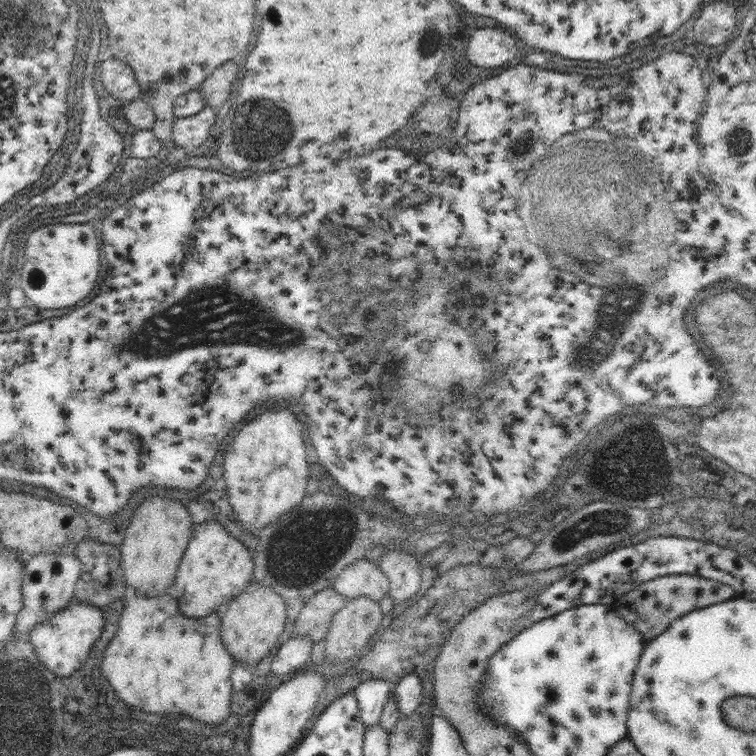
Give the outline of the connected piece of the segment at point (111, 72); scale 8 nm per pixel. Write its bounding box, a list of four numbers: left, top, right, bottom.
[99,58,141,106]

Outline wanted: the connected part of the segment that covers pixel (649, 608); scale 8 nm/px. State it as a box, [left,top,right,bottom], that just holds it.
[613,576,735,646]

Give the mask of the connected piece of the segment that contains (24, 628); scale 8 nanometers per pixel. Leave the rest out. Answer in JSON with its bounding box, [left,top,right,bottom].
[15,554,81,636]

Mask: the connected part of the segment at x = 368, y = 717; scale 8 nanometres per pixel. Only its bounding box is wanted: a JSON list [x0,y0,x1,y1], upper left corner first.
[353,680,393,730]

